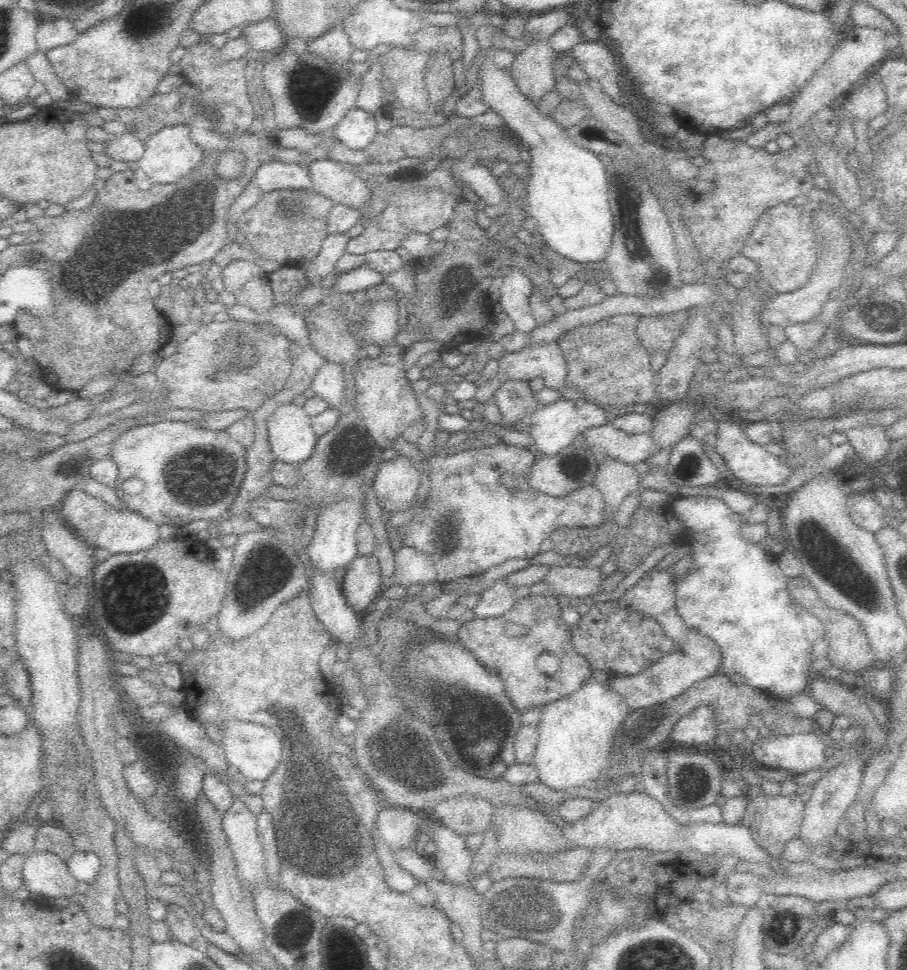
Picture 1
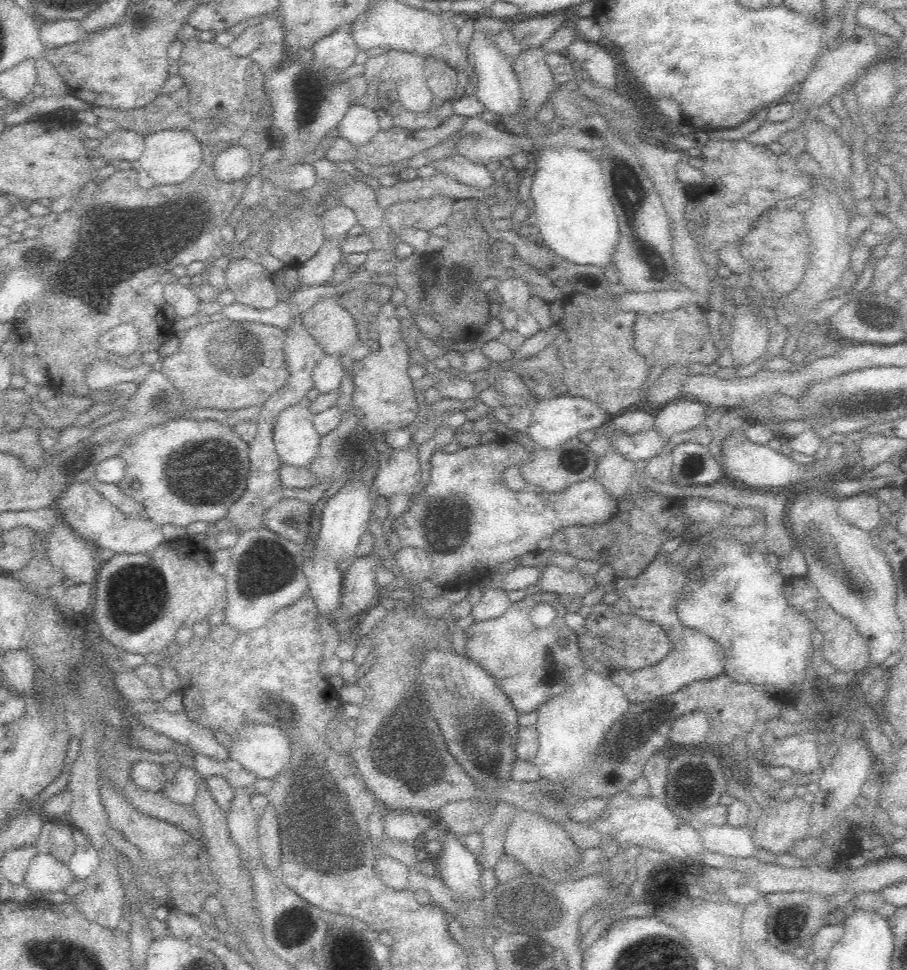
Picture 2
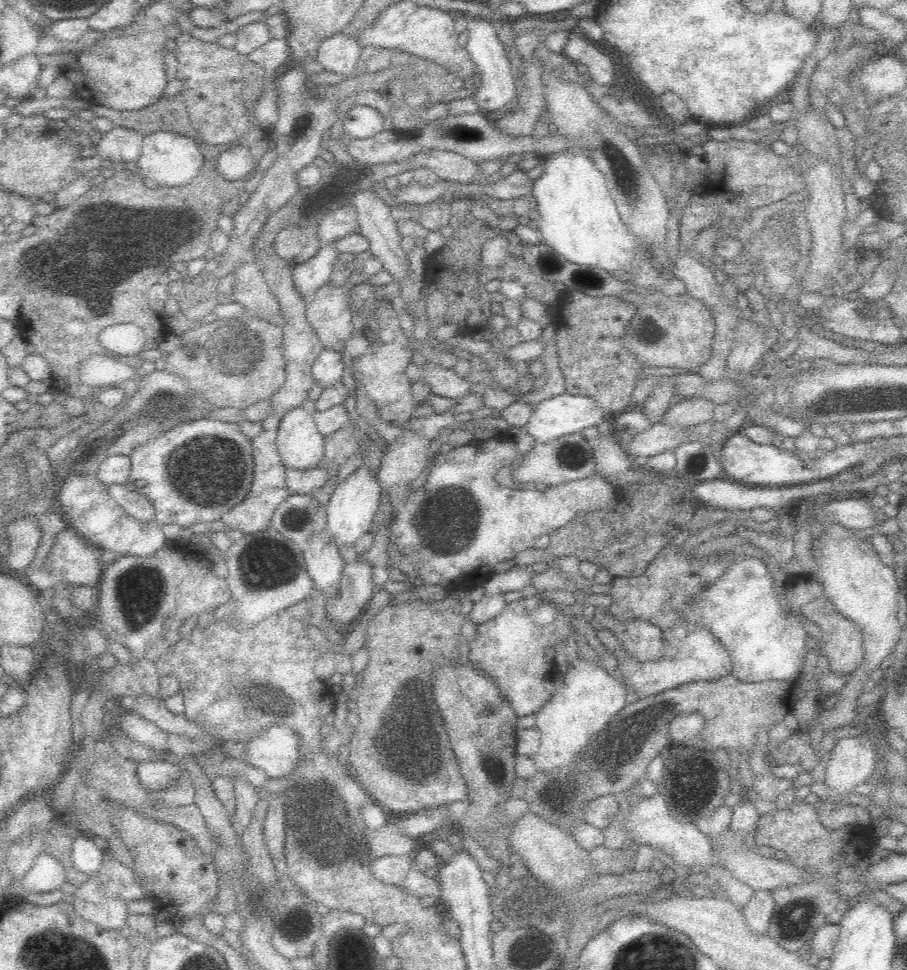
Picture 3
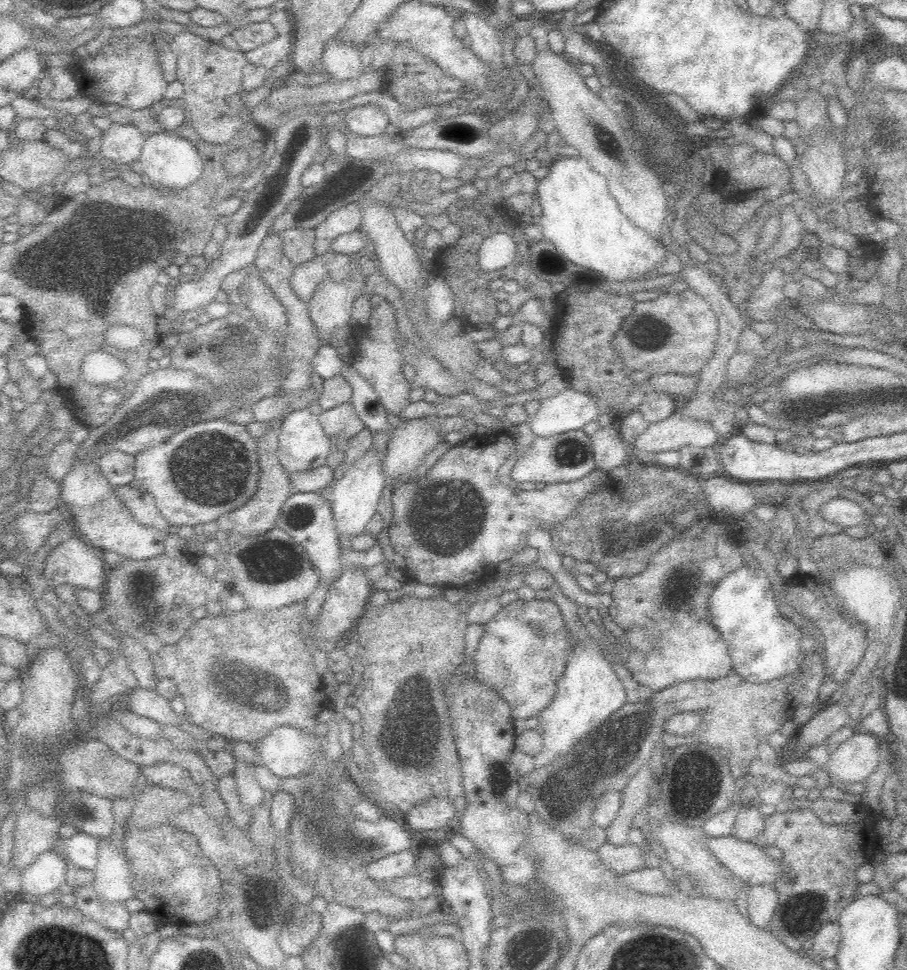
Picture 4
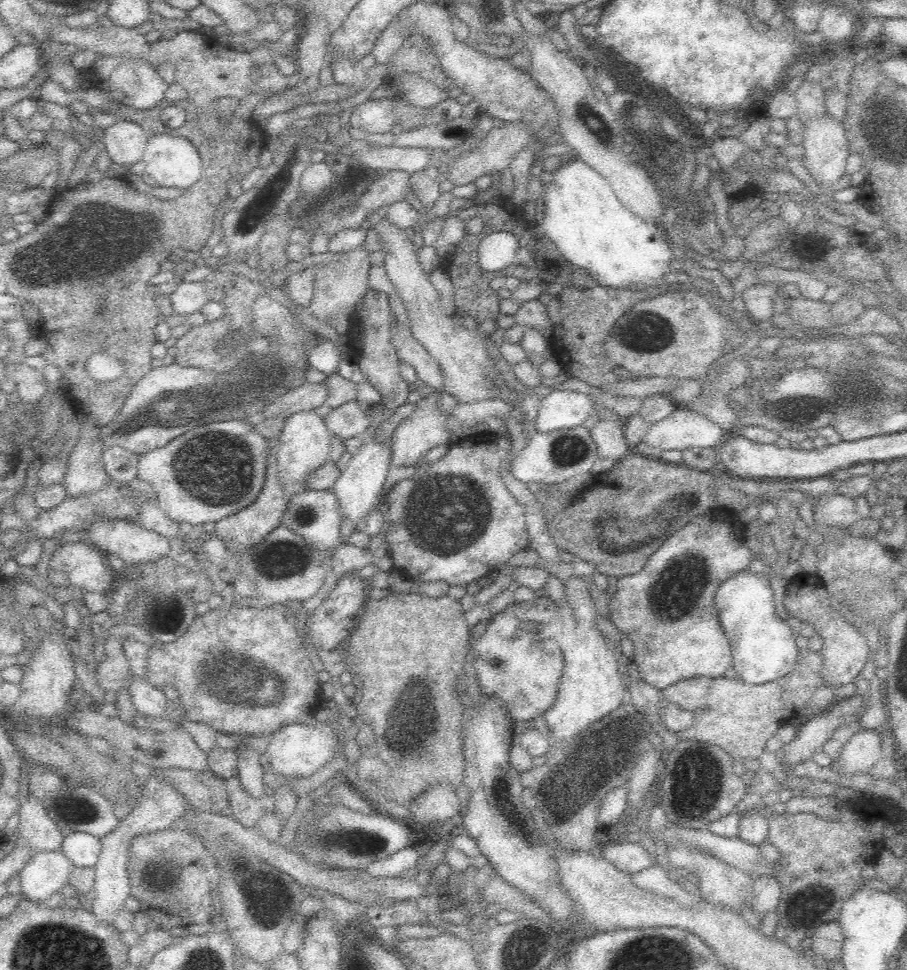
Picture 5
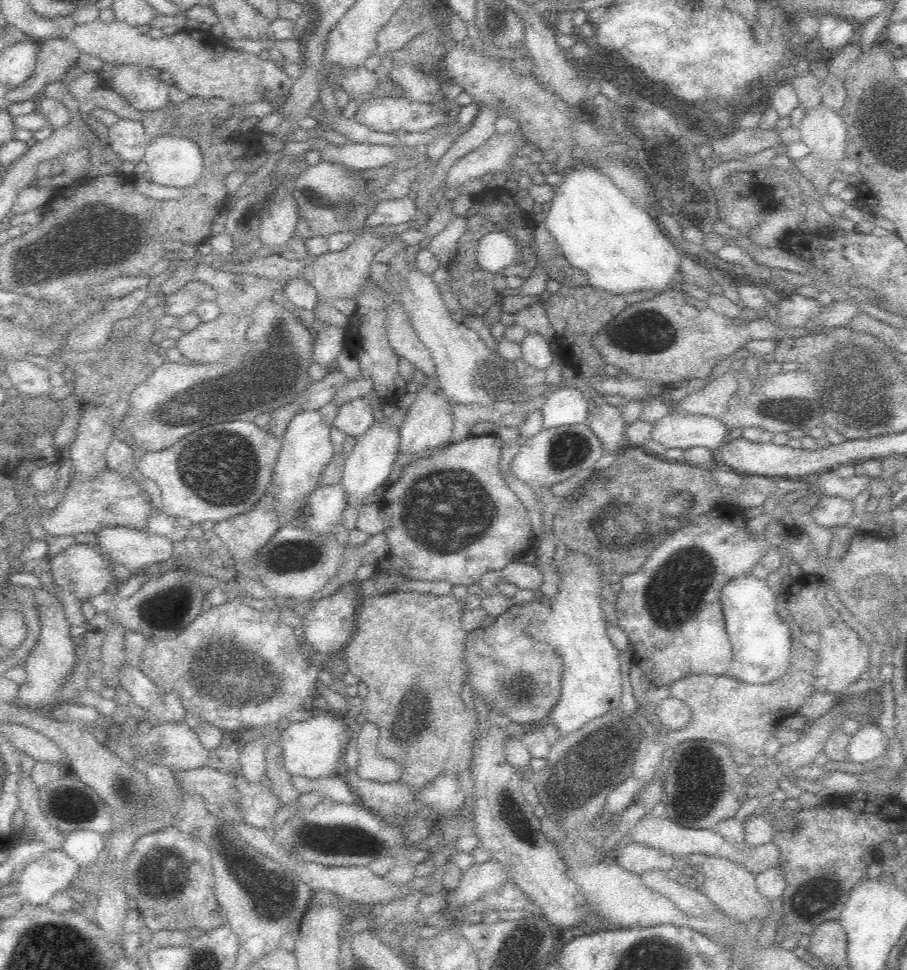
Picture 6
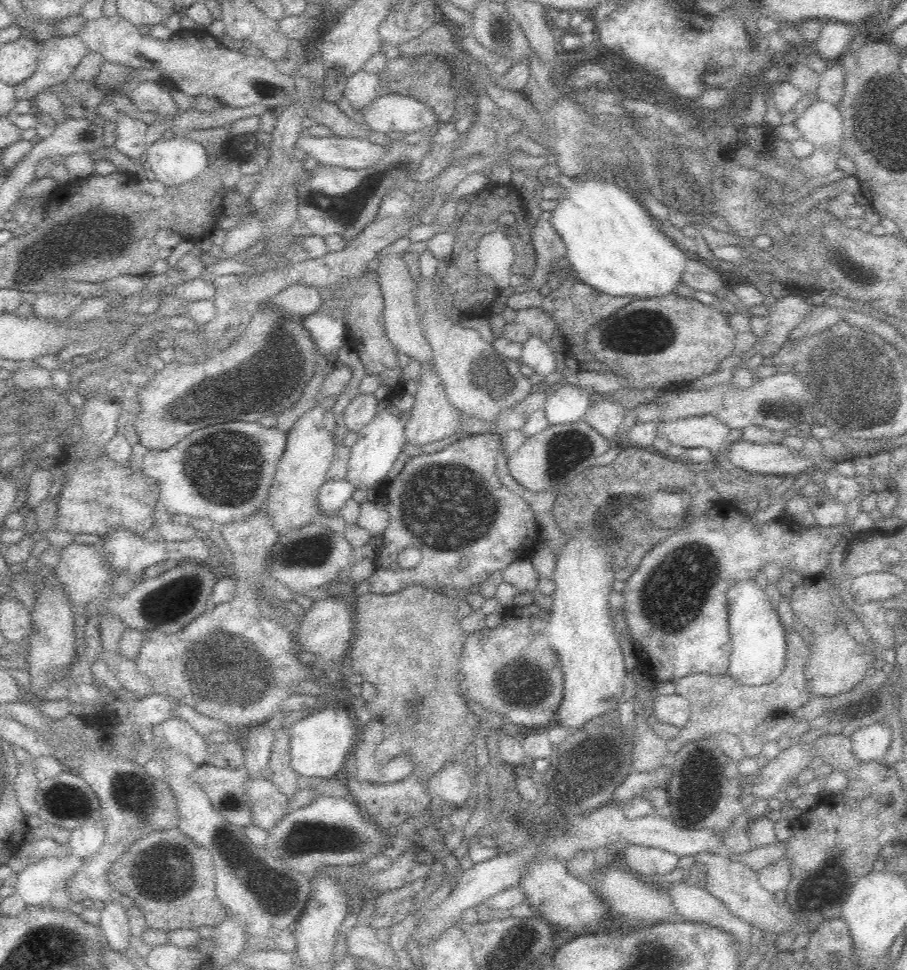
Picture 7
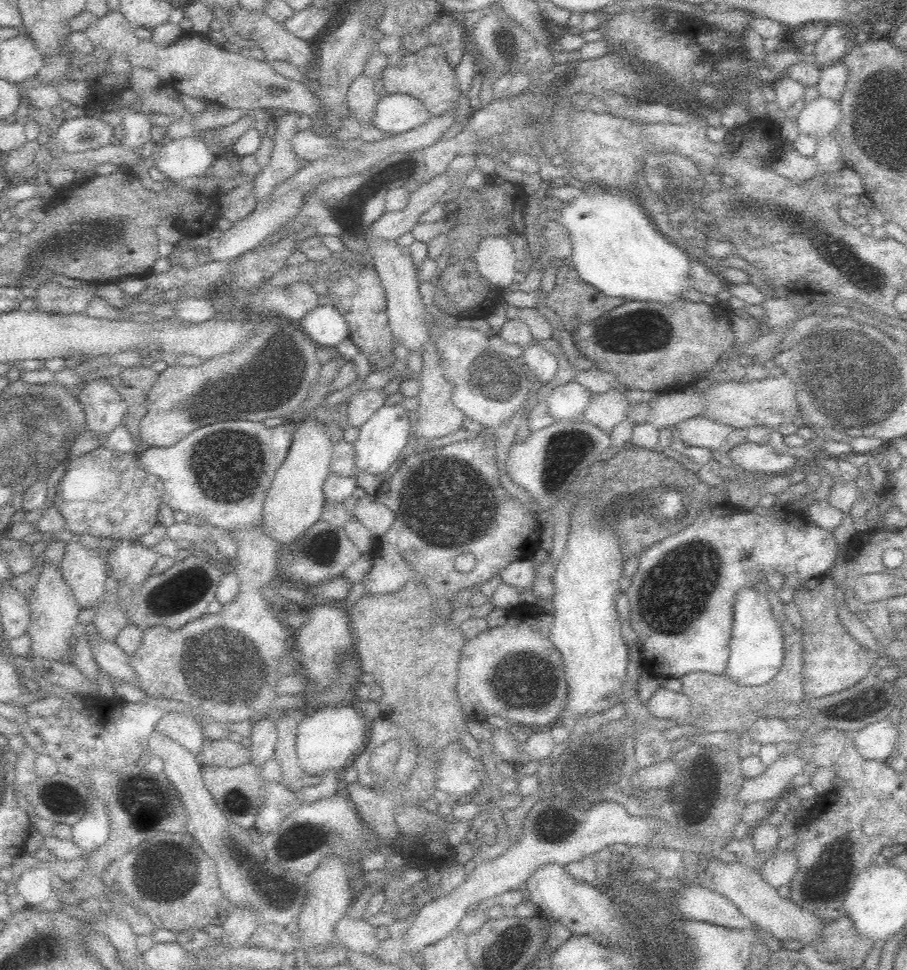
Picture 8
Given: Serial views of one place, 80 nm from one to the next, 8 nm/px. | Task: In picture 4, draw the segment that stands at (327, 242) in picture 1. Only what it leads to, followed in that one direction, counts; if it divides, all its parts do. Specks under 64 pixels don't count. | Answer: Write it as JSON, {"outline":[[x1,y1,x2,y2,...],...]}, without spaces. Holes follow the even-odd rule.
{"outline":[[316,256,294,267,290,277,292,290,306,303,315,293,316,287,328,277,330,266,323,260,323,256]]}

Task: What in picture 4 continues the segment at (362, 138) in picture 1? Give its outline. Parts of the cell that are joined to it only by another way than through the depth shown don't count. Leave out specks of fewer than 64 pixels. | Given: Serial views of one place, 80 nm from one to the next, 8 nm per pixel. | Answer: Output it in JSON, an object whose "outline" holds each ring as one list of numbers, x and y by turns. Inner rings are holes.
{"outline":[[360,106,344,112,340,118,345,122,346,132,370,136,391,129,386,110,378,106]]}

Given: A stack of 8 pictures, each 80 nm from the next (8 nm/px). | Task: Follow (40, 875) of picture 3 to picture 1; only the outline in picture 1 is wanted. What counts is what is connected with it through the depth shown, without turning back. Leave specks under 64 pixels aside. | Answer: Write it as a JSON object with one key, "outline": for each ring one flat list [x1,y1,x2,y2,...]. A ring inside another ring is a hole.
{"outline":[[34,852,26,856,24,864,22,864,22,880,23,886,29,892,39,894,48,901,62,896,72,899,77,894,78,882,69,871,67,861,51,852]]}

